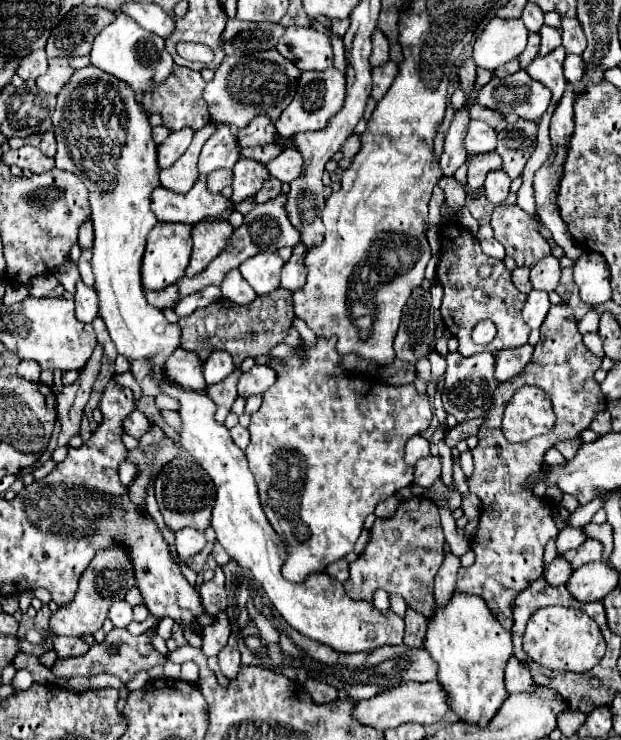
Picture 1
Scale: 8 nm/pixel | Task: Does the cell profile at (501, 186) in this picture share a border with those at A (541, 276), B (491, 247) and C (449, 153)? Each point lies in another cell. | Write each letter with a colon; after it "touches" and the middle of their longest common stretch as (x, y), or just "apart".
A: apart
B: apart
C: apart

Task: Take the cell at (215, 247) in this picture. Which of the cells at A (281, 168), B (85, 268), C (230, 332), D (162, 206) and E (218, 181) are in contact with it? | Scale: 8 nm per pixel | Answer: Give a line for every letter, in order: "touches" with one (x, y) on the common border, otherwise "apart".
A: apart
B: apart
C: apart
D: touches (206, 219)
E: apart

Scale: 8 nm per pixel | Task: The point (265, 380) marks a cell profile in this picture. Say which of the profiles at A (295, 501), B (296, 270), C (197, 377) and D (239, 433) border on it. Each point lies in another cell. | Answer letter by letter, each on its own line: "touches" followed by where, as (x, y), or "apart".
A: touches (275, 379)
B: apart
C: apart
D: apart

